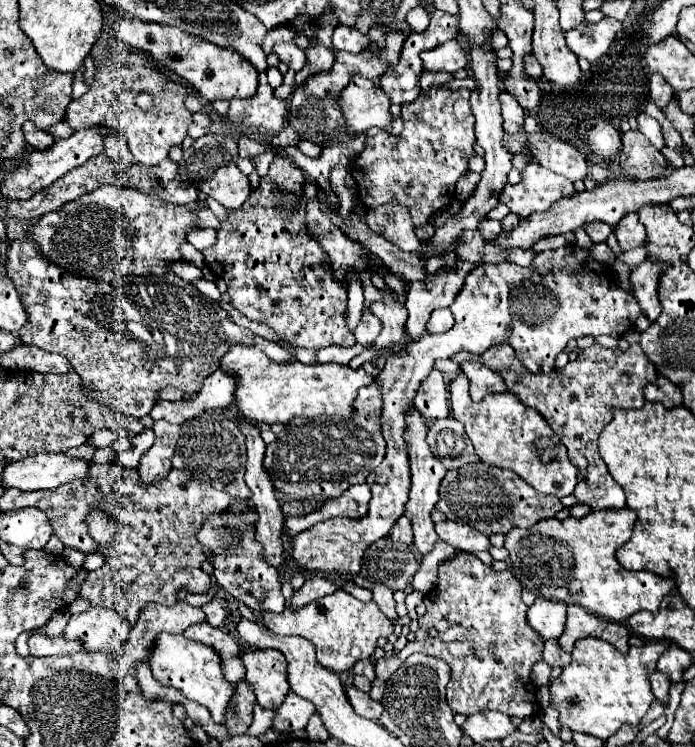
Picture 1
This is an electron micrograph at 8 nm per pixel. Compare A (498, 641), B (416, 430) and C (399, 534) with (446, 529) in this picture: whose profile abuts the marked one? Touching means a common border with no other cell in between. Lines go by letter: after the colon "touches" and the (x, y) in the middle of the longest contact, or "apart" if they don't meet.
A: touches (465, 551)
B: touches (436, 532)
C: apart

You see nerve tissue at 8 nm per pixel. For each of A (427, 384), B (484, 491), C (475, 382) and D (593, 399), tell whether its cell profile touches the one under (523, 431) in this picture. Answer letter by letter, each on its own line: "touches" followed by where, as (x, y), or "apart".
A: touches (447, 398)
B: touches (520, 478)
C: touches (484, 397)
D: touches (554, 434)

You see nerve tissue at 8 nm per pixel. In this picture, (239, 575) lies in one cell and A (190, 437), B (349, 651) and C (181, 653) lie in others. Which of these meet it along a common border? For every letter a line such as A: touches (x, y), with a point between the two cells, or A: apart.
A: touches (238, 516)
B: touches (274, 612)
C: apart

